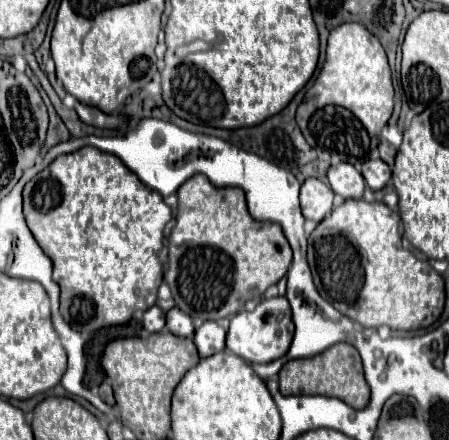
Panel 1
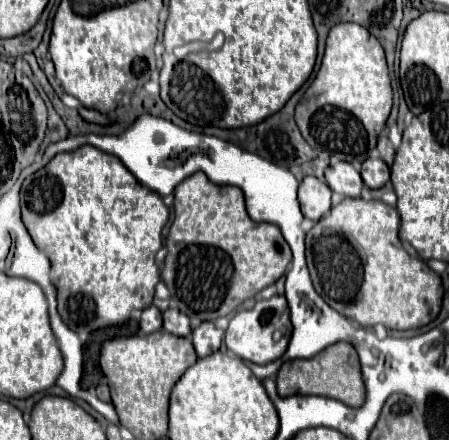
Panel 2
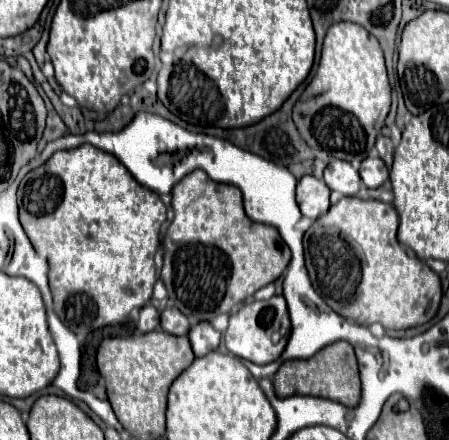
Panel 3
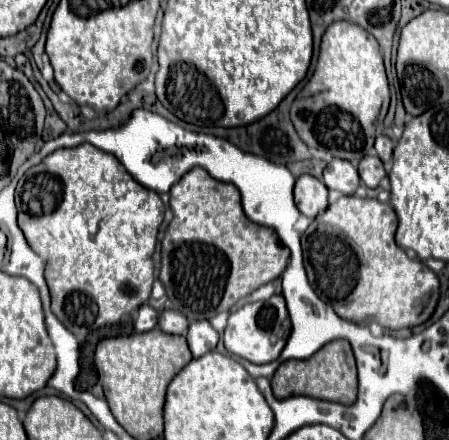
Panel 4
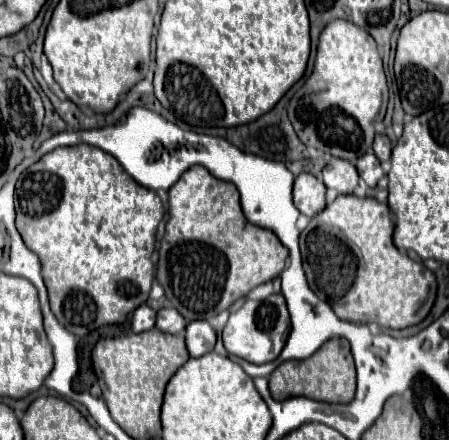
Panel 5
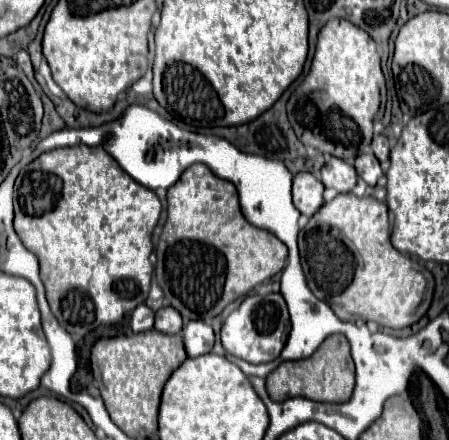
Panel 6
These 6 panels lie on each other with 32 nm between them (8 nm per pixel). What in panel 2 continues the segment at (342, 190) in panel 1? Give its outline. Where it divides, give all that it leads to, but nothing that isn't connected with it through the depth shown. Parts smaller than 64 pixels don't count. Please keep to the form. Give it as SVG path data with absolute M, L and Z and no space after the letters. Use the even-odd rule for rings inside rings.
M348 162L330 164L326 168L326 184L334 192L338 192L342 196L350 196L350 198L360 196L360 190L362 190L360 172L352 164L348 164Z

